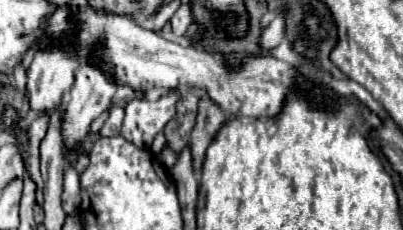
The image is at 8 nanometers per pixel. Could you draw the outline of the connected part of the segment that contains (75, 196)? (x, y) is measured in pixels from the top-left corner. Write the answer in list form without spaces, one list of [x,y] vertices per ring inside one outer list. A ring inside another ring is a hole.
[[[69,164],[69,168],[65,170],[65,180],[63,180],[63,210],[67,214],[75,214],[79,202],[81,202],[79,172],[75,170],[73,164]]]

